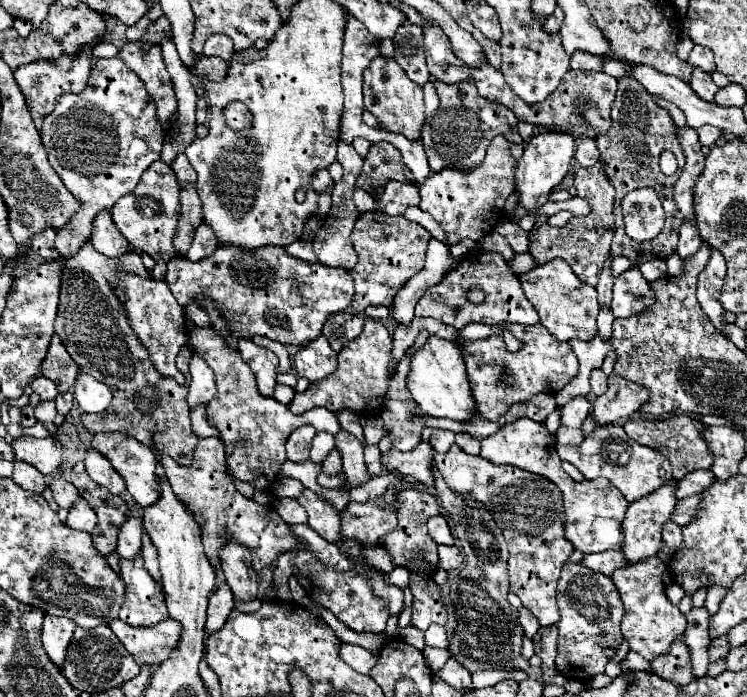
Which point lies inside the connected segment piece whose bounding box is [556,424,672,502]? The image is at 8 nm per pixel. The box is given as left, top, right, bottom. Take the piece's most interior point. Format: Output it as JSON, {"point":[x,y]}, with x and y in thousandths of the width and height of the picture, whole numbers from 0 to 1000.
{"point":[850,676]}

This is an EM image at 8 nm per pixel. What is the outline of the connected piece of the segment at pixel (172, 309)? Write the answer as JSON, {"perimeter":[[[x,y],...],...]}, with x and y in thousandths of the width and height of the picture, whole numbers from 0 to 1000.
{"perimeter":[[[166,396],[147,405],[153,422],[158,422],[158,433],[166,439],[171,462],[187,488],[187,494],[198,502],[203,525],[217,539],[236,539],[241,537],[236,528],[236,511],[244,496],[252,494],[252,468],[246,465],[246,442],[238,439],[236,428],[228,422],[228,413],[220,402],[209,405],[203,399],[187,396]]]}

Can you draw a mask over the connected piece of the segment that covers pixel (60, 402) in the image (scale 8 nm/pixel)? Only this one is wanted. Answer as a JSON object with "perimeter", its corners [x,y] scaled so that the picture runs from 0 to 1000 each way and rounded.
{"perimeter":[[[96,562],[78,565],[78,571],[75,571],[75,582],[78,582],[78,594],[91,597],[94,588],[96,588]]]}

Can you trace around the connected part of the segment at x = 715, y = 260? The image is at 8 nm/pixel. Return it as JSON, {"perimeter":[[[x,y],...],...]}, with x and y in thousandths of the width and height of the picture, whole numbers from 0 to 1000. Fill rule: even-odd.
{"perimeter":[[[953,359],[953,370],[945,382],[945,390],[934,396],[934,433],[942,451],[956,465],[956,471],[972,482],[969,442],[961,430],[969,407],[969,393],[972,393],[972,376],[967,373],[967,364],[961,364],[961,359]]]}

